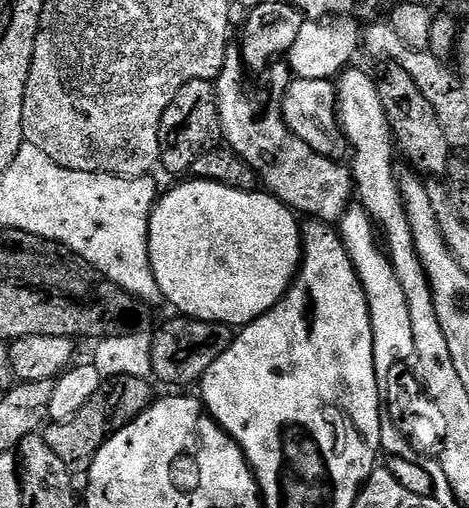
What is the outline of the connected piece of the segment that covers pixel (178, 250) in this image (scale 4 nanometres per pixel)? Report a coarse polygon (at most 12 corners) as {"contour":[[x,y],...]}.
{"contour":[[201,178],[148,255],[183,317],[243,328],[300,273],[301,219]]}

